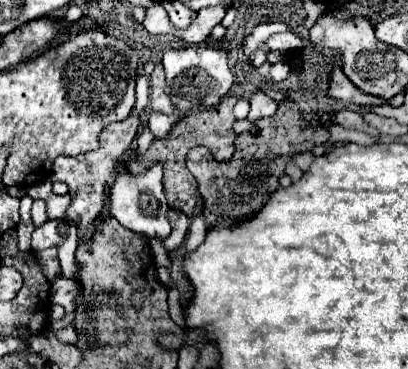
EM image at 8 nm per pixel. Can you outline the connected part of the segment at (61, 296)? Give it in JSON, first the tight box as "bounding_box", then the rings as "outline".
{"bounding_box":[50,277,82,331],"outline":[[[58,277],[52,281],[52,301],[60,303],[66,309],[66,315],[62,319],[50,321],[52,331],[64,329],[74,323],[74,299],[78,299],[78,295],[82,295],[82,287],[78,281],[66,277]]]}

